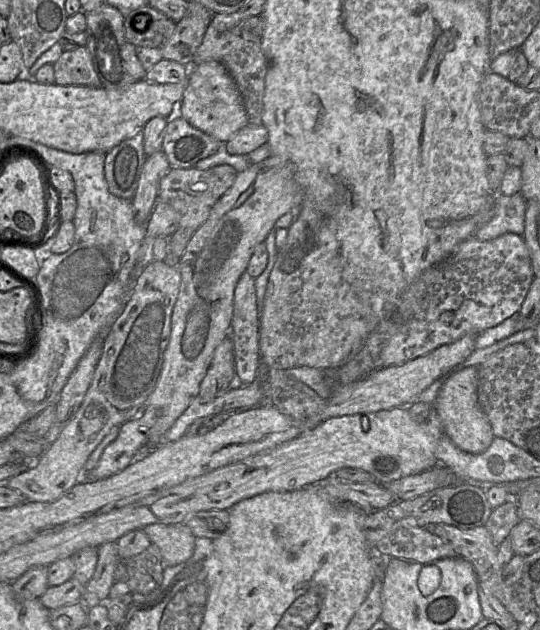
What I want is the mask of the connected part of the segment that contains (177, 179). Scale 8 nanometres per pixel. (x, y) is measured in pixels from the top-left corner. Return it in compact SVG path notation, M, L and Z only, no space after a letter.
M218 165L207 170L170 168L159 186L158 201L172 206L181 215L177 230L169 238L169 251L181 257L194 233L207 220L215 203L231 188L237 171L230 165Z

